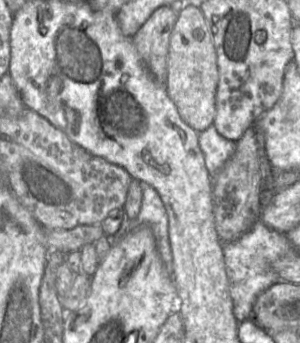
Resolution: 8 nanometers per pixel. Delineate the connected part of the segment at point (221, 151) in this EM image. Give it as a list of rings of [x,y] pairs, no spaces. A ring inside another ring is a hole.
[[[214,124],[199,133],[199,146],[213,180],[236,150],[236,142],[222,137]]]

